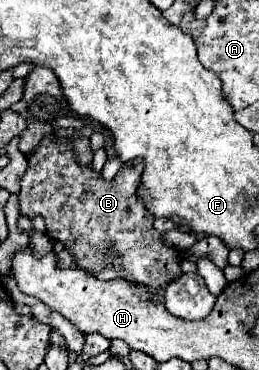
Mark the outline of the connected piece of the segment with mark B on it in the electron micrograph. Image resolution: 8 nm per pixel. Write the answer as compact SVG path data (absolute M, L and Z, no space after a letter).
M46 135L28 155L28 169L22 177L20 215L42 215L48 235L74 255L78 269L100 281L126 279L152 289L164 289L180 279L184 253L164 243L162 233L152 227L154 215L138 199L144 161L124 163L112 181L106 181L92 165L80 165L72 141Z

